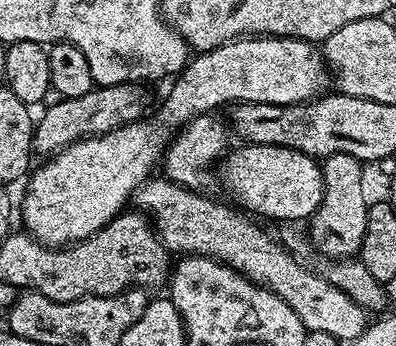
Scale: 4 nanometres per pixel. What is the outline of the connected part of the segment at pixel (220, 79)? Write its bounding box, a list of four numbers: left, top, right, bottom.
[22,35,331,247]

